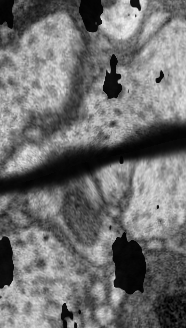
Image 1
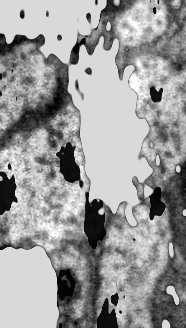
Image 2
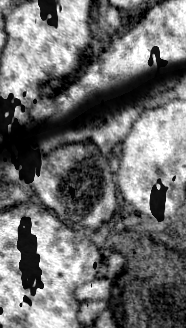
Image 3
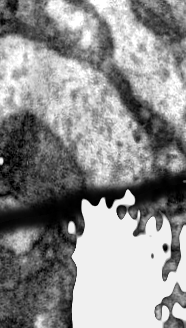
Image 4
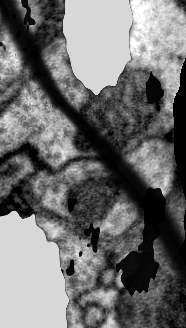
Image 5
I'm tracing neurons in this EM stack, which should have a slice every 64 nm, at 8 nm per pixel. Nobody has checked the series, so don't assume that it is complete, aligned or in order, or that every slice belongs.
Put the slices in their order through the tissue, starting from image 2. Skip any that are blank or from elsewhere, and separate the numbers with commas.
2, 1, 5, 3, 4

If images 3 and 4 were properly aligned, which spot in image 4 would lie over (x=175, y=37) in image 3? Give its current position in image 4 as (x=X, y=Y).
(x=22, y=81)

